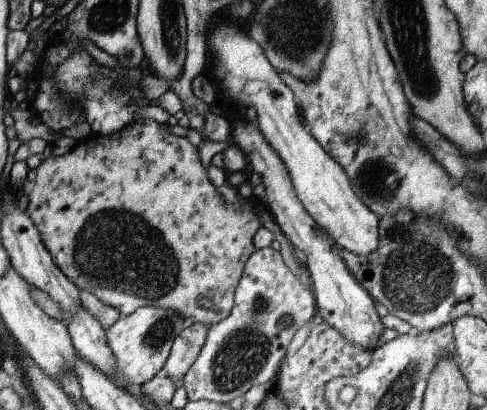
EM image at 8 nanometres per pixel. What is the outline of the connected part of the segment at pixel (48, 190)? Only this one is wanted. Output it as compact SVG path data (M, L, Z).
M136 119L118 133L108 136L91 133L65 155L51 156L46 161L43 159L36 169L29 169L21 193L28 196L30 203L26 213L28 217L32 217L32 223L40 231L40 239L46 245L52 261L60 267L60 271L78 290L84 289L94 293L100 301L118 309L121 316L131 315L140 307L160 307L160 309L172 309L174 313L180 313L184 319L192 319L193 323L204 323L208 328L224 321L233 309L236 287L242 279L245 262L256 251L254 237L261 229L260 217L255 210L244 211L240 206L241 201L239 204L226 202L210 182L197 147L187 138L177 137L169 129L169 124L160 124L150 119Z

